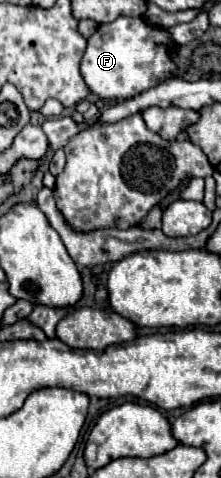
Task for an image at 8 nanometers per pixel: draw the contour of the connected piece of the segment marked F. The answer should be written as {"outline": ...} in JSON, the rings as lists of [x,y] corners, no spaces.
{"outline":[[[120,16],[110,24],[100,24],[88,38],[80,72],[90,92],[102,100],[128,100],[172,76],[176,64],[172,62],[170,52],[174,48],[176,44],[162,28],[154,28],[142,18]]]}

